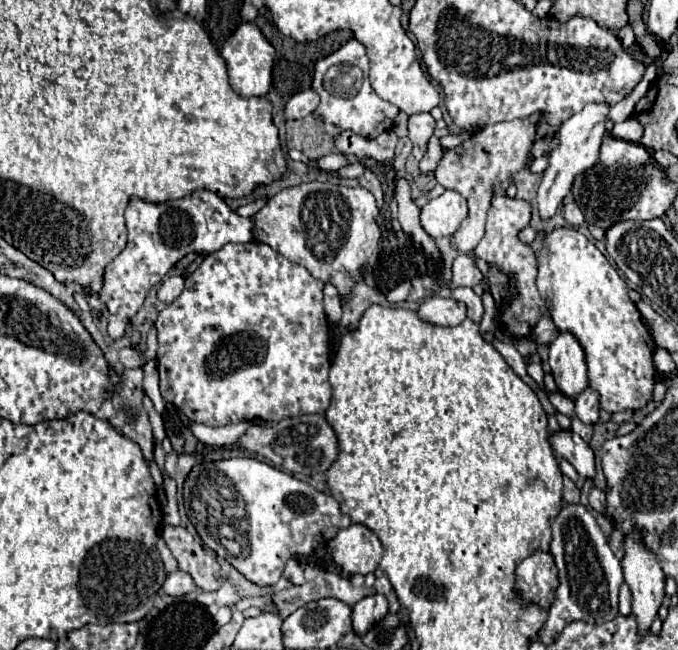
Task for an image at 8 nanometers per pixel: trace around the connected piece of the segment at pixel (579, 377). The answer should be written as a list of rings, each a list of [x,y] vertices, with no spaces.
[[[559,333],[551,343],[549,365],[561,395],[577,399],[577,395],[587,389],[585,353],[571,333]]]

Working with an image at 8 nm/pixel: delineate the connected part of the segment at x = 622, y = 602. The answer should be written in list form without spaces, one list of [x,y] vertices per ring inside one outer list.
[[[623,583],[621,593],[619,593],[619,613],[623,617],[627,617],[631,613],[631,593],[629,593],[629,587],[625,583]]]

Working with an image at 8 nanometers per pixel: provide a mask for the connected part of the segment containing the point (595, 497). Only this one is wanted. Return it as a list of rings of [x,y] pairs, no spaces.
[[[591,487],[591,493],[589,493],[589,505],[599,511],[599,513],[605,513],[605,493],[599,489],[599,487]]]

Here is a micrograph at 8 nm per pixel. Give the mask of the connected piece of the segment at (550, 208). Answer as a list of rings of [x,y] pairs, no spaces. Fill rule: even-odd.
[[[597,103],[597,105],[587,105],[585,109],[581,109],[581,113],[575,113],[573,117],[569,117],[569,121],[561,123],[559,145],[549,153],[549,167],[543,171],[543,181],[537,191],[539,217],[543,221],[551,219],[557,213],[561,201],[571,191],[575,177],[585,173],[599,161],[599,147],[601,147],[601,139],[605,135],[603,125],[607,121],[607,115],[609,115],[609,105]]]

